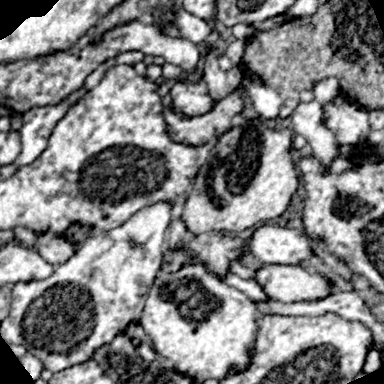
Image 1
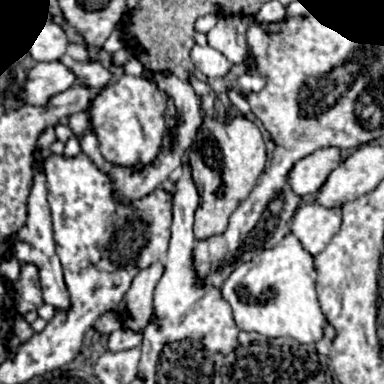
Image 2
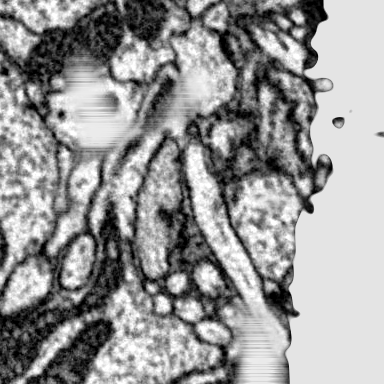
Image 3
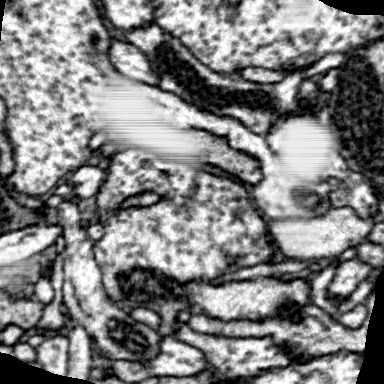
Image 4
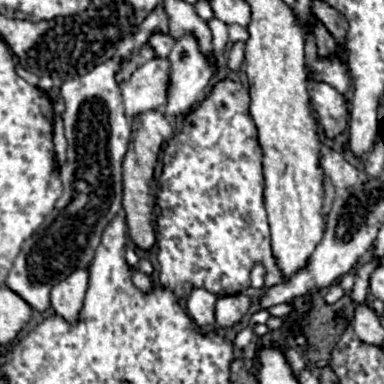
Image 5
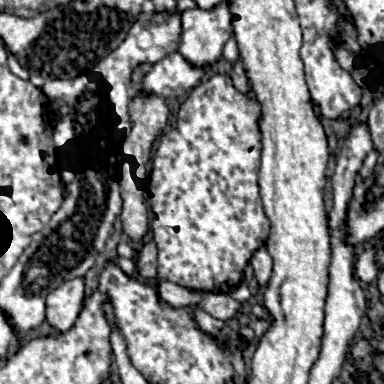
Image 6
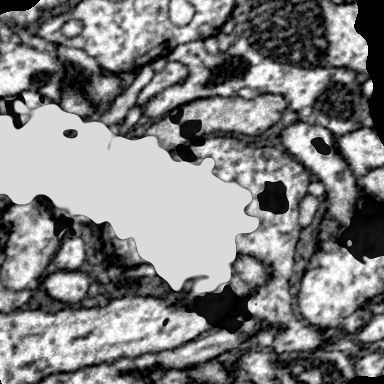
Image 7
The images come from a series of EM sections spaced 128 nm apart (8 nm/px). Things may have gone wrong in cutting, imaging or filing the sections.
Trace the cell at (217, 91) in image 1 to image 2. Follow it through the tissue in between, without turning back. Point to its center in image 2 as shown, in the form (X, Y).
(90, 73)

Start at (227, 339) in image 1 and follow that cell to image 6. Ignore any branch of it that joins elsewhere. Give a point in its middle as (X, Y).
(173, 77)

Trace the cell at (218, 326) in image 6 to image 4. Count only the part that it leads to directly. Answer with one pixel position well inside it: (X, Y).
(86, 181)

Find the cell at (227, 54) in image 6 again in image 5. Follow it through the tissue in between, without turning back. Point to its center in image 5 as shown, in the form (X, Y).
(237, 33)

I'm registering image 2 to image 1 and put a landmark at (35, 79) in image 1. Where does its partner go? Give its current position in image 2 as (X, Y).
(3, 223)

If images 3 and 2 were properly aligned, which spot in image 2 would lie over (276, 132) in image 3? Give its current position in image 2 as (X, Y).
(98, 229)

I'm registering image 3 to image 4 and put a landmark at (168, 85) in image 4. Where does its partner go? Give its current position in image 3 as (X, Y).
(88, 240)

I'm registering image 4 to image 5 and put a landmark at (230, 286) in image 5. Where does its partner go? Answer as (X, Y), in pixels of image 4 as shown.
(97, 205)

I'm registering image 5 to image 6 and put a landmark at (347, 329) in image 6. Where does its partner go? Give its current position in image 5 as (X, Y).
(344, 325)

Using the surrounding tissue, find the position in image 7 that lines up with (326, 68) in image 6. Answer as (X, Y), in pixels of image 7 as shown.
(356, 273)

